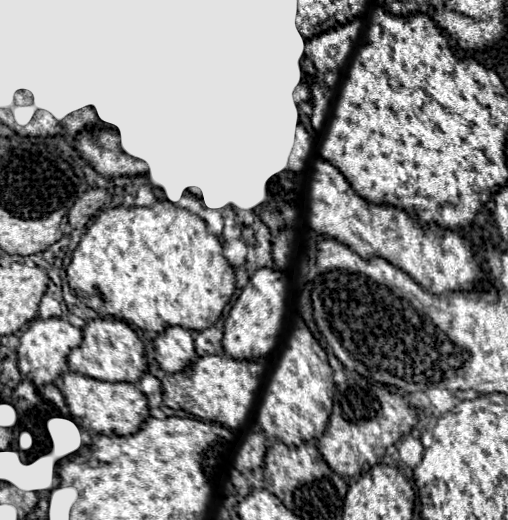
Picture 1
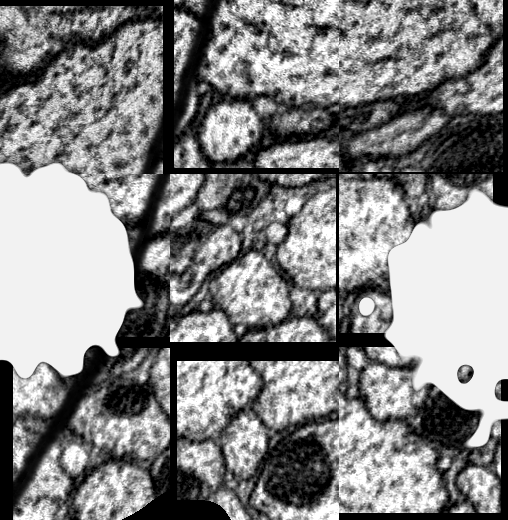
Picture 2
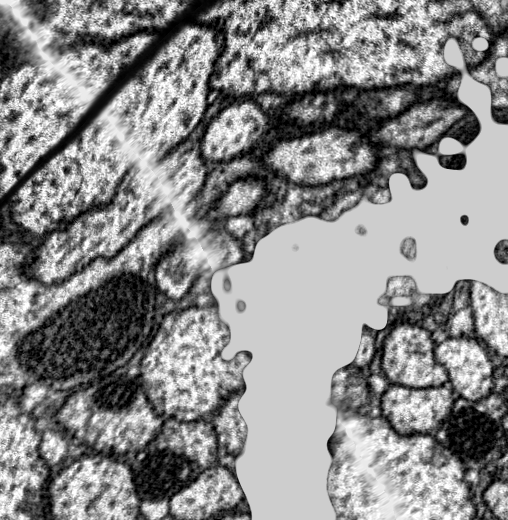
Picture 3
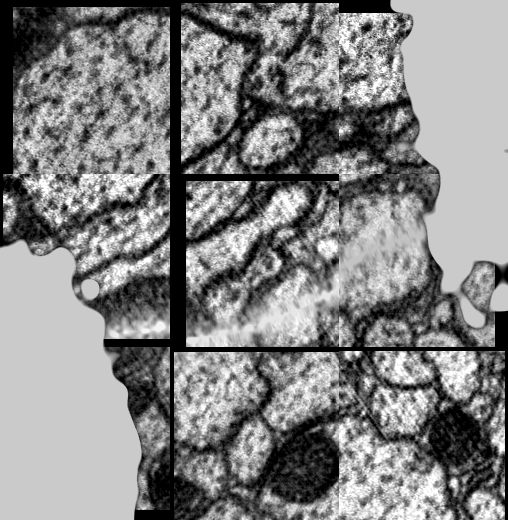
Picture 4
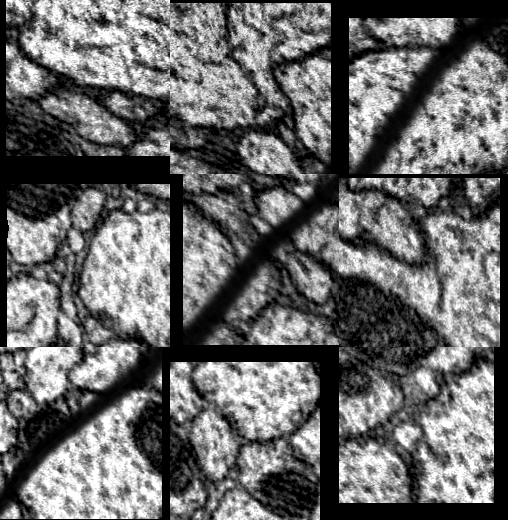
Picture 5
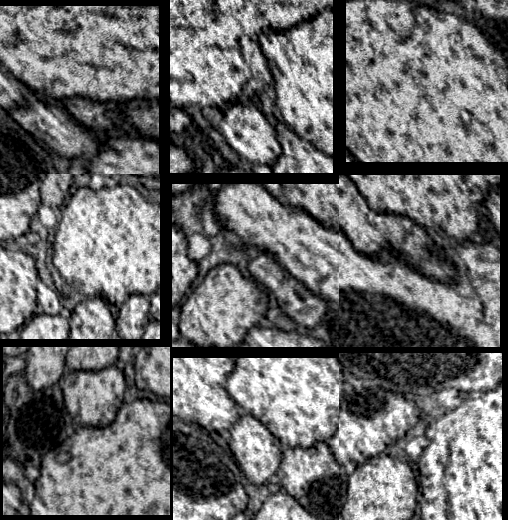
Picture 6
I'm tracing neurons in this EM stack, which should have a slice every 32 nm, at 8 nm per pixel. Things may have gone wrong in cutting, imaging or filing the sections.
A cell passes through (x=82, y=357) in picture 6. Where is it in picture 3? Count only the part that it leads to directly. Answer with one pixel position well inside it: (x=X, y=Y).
(x=409, y=363)

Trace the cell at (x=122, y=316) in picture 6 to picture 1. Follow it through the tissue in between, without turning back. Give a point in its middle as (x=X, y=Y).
(x=175, y=347)

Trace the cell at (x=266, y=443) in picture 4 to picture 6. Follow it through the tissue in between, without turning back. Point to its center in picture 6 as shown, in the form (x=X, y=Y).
(x=258, y=450)

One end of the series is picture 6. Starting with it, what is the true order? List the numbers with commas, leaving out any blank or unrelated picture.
6, 5, 4, 3, 2, 1

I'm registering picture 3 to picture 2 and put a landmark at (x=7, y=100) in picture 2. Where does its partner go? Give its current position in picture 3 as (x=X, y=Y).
(x=8, y=87)

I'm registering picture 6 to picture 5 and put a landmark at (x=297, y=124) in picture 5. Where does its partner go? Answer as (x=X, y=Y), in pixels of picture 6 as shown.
(x=279, y=99)

